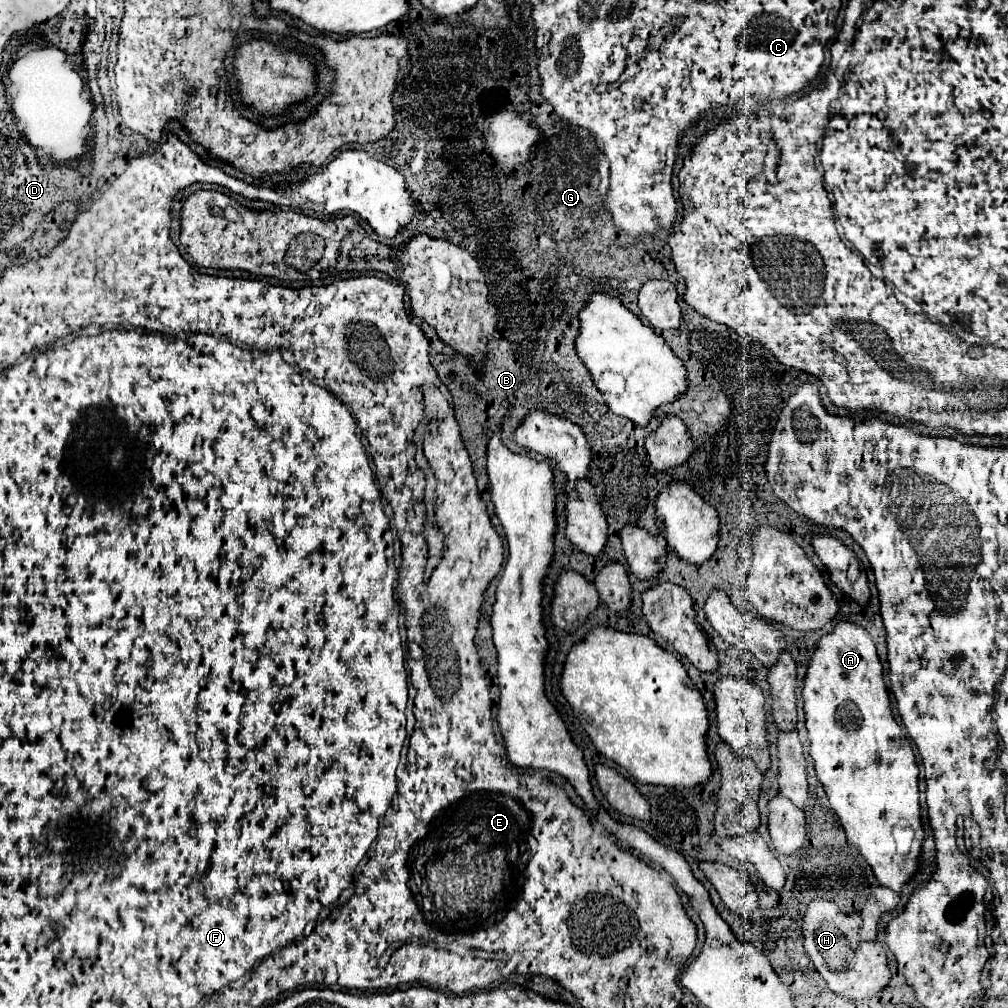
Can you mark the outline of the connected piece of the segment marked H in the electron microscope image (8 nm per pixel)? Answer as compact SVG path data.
M815 899L807 905L803 917L803 947L811 957L815 971L827 981L829 989L847 999L871 999L889 983L887 955L881 943L859 939L859 913L843 913L837 903Z

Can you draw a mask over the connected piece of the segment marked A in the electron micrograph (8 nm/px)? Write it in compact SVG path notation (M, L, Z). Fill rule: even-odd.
M837 621L833 625L833 629L829 633L825 633L819 641L817 641L817 647L813 651L813 657L809 659L809 665L807 665L807 673L805 673L805 681L803 681L803 709L805 709L805 727L807 727L807 733L809 733L809 743L811 743L811 757L813 757L813 763L815 763L815 771L817 771L817 777L829 797L829 803L833 807L833 811L837 813L839 817L839 823L843 825L845 829L845 835L847 839L859 847L861 855L865 857L865 861L871 865L877 881L883 885L883 887L889 887L893 891L901 891L901 887L909 881L909 877L917 871L917 855L921 851L921 841L923 841L923 827L921 827L921 807L919 807L919 789L917 789L917 777L919 777L919 769L915 765L915 755L913 755L913 749L909 745L909 741L905 741L905 737L901 735L901 729L899 725L895 723L893 719L893 711L889 707L889 695L887 695L887 689L885 689L885 683L883 683L883 667L879 663L879 657L877 657L877 651L875 651L875 645L871 639L871 635L868 631L865 631L861 625L853 623L853 621ZM917 835L917 853L915 853L915 859L909 857L912 840Z

